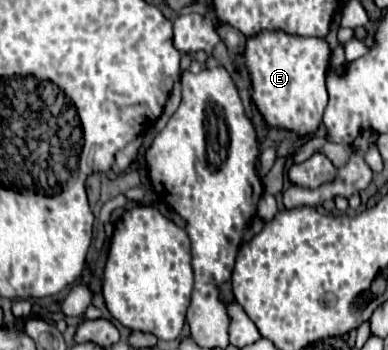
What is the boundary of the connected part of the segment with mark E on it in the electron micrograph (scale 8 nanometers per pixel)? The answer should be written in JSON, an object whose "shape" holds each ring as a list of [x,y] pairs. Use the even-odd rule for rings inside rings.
{"shape":[[[262,31],[248,37],[244,55],[234,61],[238,67],[248,67],[252,77],[252,101],[272,127],[286,127],[298,135],[316,131],[322,123],[324,107],[328,105],[328,93],[324,75],[328,71],[330,47],[324,39],[294,37],[284,31]]]}

